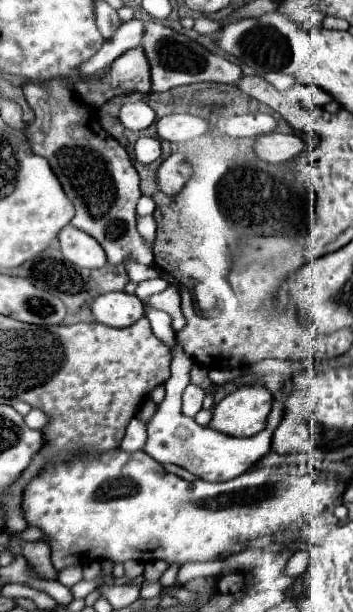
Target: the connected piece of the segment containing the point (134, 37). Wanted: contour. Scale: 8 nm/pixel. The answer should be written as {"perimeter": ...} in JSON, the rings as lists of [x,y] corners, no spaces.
{"perimeter":[[[131,19],[127,23],[121,23],[121,27],[113,35],[113,39],[105,41],[105,45],[89,61],[83,63],[83,67],[81,67],[83,75],[93,75],[95,71],[111,65],[125,51],[141,45],[143,27],[145,27],[145,23],[139,21],[139,19]]]}

